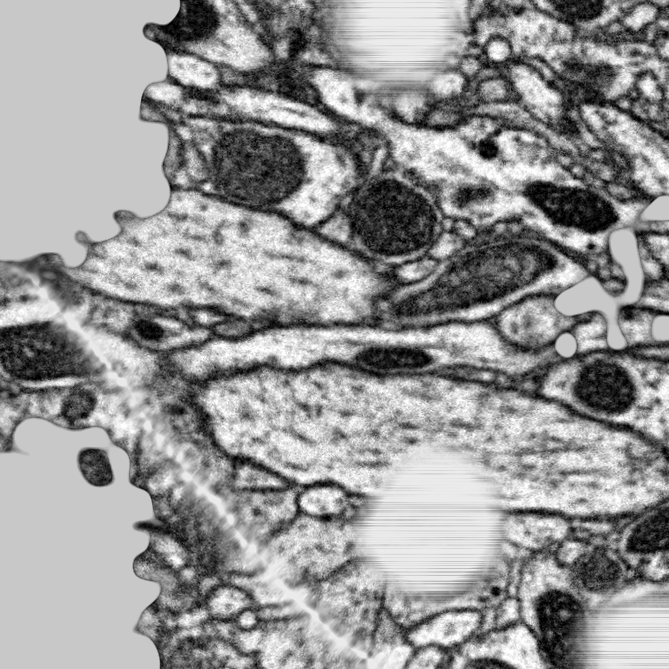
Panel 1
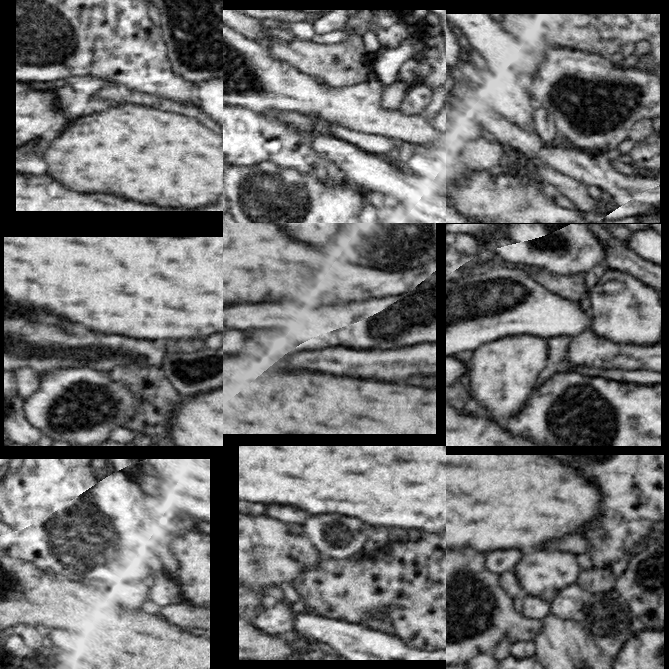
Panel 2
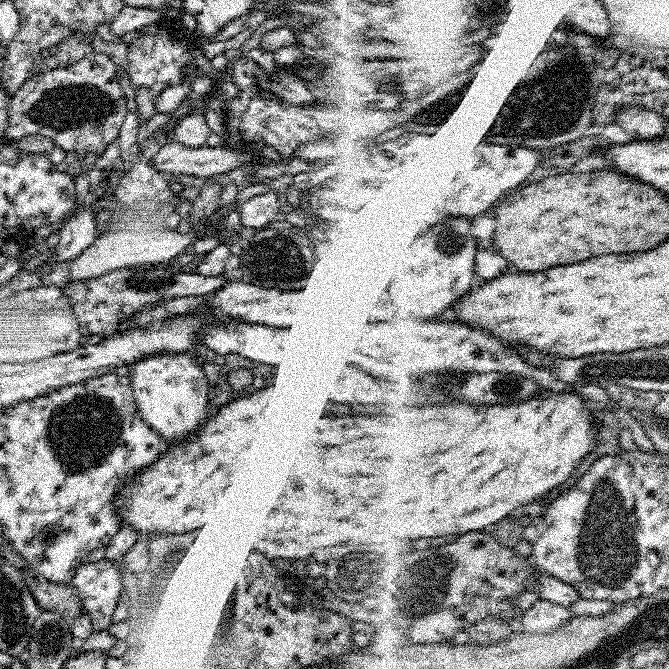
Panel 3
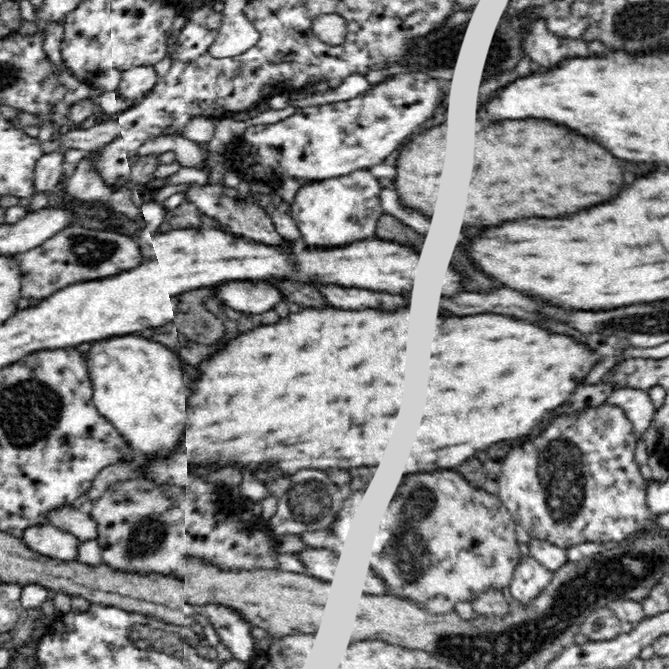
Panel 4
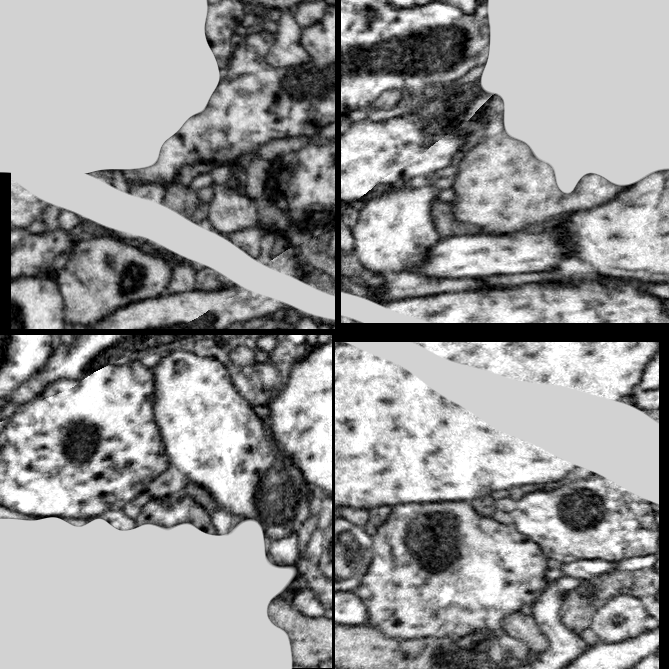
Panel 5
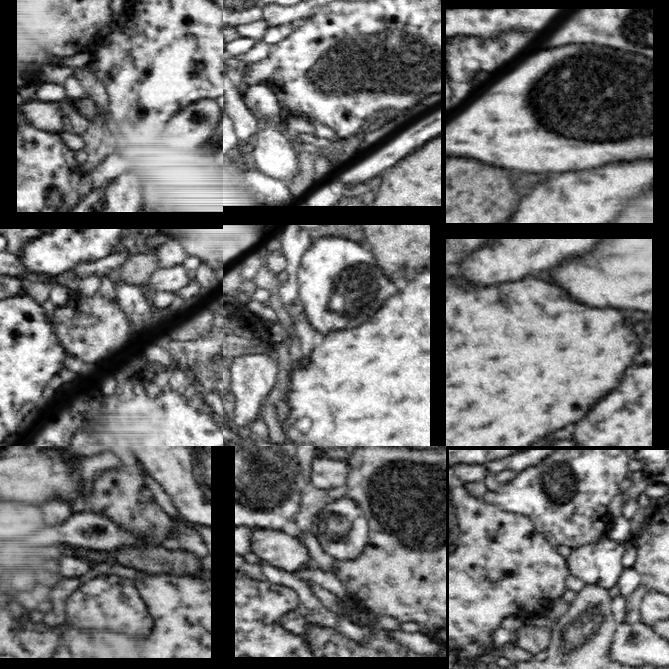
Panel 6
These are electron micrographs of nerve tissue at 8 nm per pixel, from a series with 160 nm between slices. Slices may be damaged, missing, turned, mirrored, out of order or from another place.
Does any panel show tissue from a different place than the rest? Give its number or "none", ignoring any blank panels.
none

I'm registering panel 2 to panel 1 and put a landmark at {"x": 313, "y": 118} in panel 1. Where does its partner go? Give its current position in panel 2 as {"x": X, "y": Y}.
{"x": 323, "y": 148}

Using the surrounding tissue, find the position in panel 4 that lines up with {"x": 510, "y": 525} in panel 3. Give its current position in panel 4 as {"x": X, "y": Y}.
{"x": 472, "y": 470}

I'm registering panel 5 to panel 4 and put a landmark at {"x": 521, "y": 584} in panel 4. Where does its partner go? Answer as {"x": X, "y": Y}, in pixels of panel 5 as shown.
{"x": 533, "y": 596}

